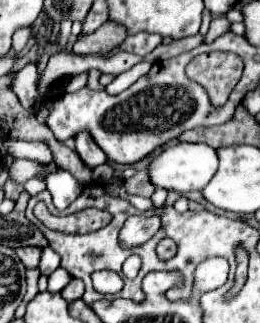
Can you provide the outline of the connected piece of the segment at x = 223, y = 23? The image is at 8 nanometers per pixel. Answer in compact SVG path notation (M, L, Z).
M219 16L219 18L213 18L211 26L209 26L209 32L203 36L203 42L209 44L213 42L215 38L219 38L221 34L225 34L229 30L229 20L225 16Z

